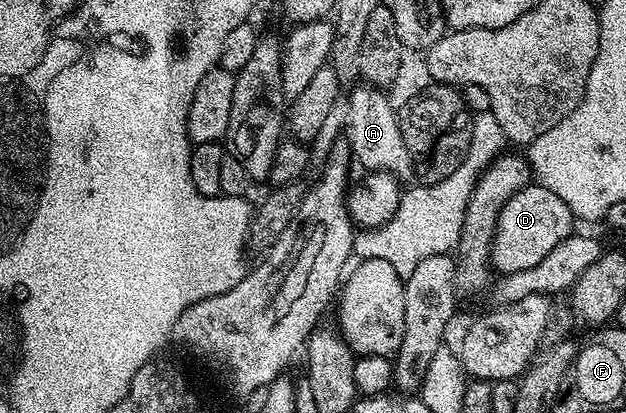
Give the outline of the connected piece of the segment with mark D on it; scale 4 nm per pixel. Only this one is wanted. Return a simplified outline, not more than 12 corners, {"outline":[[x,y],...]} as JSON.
{"outline":[[540,185],[503,205],[491,263],[531,269],[574,234],[567,201]]}

